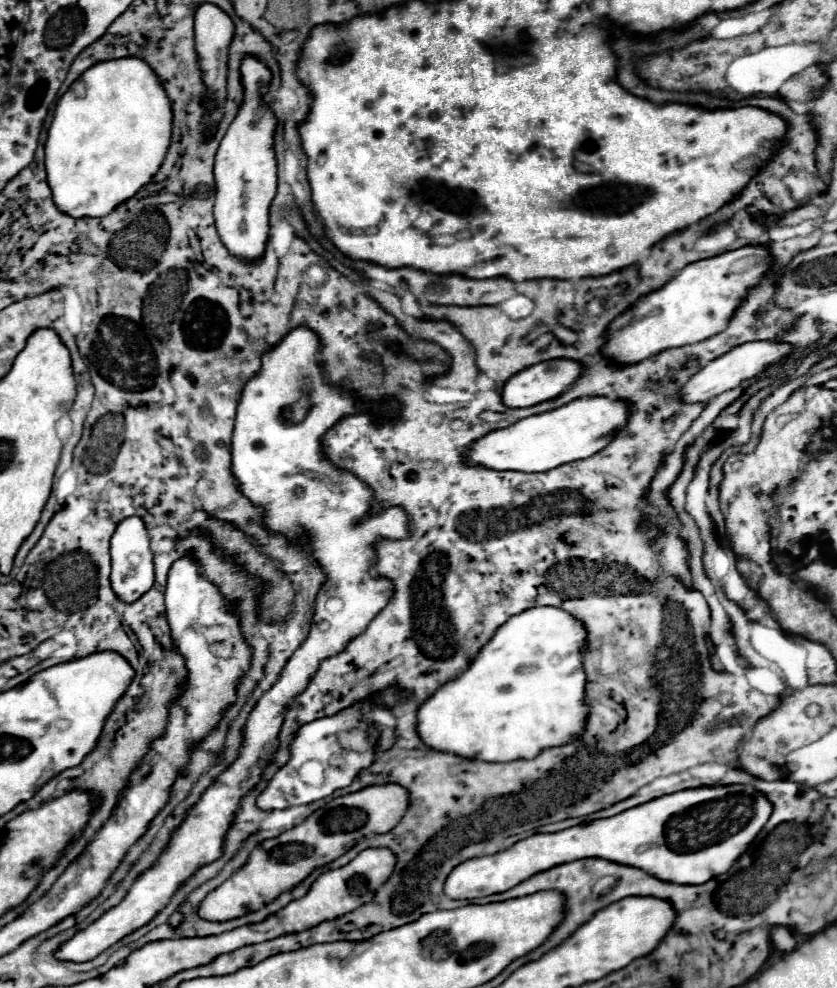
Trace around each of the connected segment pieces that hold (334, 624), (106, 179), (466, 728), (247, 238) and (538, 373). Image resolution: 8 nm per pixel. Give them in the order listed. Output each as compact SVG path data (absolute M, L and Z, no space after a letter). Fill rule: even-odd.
M308 326L292 328L278 344L268 348L262 354L260 370L242 390L232 438L232 474L238 480L240 490L254 504L266 510L266 526L270 530L282 532L288 538L308 536L314 548L314 558L328 574L326 584L318 592L310 636L288 660L276 686L264 692L256 708L250 712L240 758L202 794L200 802L188 812L184 824L174 832L156 866L146 870L134 882L126 898L92 926L76 932L70 942L56 950L56 958L60 960L94 960L124 936L146 926L160 910L166 908L176 890L184 886L190 876L222 856L228 828L232 828L234 816L238 814L236 810L240 810L240 800L258 786L262 772L274 760L288 704L306 690L306 684L310 684L314 672L324 660L338 656L350 640L364 634L368 624L394 596L394 582L384 576L374 578L370 568L376 566L376 544L380 540L406 540L412 536L410 516L402 506L374 510L376 492L372 486L360 480L354 472L336 466L326 456L322 440L338 420L360 412L370 412L376 424L394 420L400 416L402 402L396 398L360 400L354 390L328 382L322 376L322 364L318 362L320 350L322 340ZM302 376L310 376L308 386L312 388L312 408L308 418L300 424L282 422L282 410L290 408L300 398Z
M126 56L126 58L116 58L116 60L104 60L98 62L94 66L90 66L80 78L78 78L68 89L64 96L58 100L56 110L54 110L54 120L50 124L48 130L48 140L46 140L46 174L48 174L48 184L52 188L52 196L54 196L54 204L58 204L58 208L62 208L62 212L80 218L80 216L106 216L106 212L112 212L118 204L122 204L124 200L132 198L144 184L150 182L150 178L158 172L166 150L170 146L170 128L172 128L172 108L170 108L170 100L166 96L166 90L162 86L162 82L158 80L156 72L140 58L136 56Z
M538 606L512 616L498 628L494 638L478 652L470 668L458 680L444 684L420 706L420 738L434 750L454 752L458 756L486 762L532 760L548 748L580 740L590 716L590 706L586 702L586 672L582 664L582 650L588 644L586 638L588 630L584 622L556 606Z
M246 54L240 64L240 82L244 88L244 100L226 136L220 142L214 176L216 176L216 204L214 218L218 236L230 250L230 254L244 260L258 260L268 240L268 208L276 194L276 154L274 134L278 118L266 104L264 94L272 82L270 68L252 54Z
M558 358L534 364L506 382L502 390L504 404L510 408L526 408L558 398L582 376L582 372L584 366L578 360Z

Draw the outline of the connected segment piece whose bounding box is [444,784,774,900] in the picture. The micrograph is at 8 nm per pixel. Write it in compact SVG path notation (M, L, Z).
M746 784L680 790L624 810L612 818L594 820L554 834L534 834L518 840L514 846L498 854L466 860L450 872L444 892L458 900L482 898L506 892L558 864L590 856L630 864L658 876L660 880L676 884L704 884L720 874L726 874L736 864L736 860L756 840L772 816L772 810L774 806L766 794Z

